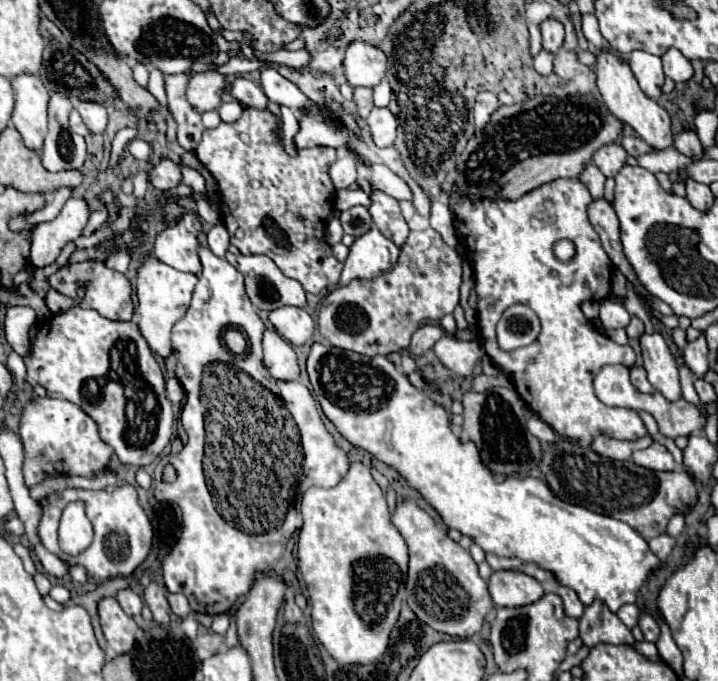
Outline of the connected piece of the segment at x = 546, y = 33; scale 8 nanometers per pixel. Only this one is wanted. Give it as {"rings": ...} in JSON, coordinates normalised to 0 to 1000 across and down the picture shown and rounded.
{"rings":[[[763,26],[752,35],[752,41],[755,41],[755,68],[766,76],[777,76],[786,62],[786,35]]]}

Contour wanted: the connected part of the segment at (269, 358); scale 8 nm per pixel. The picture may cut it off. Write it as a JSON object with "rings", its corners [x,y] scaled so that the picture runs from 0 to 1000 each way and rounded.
{"rings":[[[382,482],[368,485],[365,496],[368,511],[368,535],[384,558],[412,558],[415,555],[415,532],[407,505],[398,502]]]}

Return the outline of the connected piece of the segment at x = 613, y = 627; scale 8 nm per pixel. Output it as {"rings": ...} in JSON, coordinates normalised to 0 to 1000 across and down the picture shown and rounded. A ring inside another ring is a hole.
{"rings":[[[827,881],[822,890],[816,890],[808,907],[808,937],[822,952],[836,943],[877,949],[886,943],[877,922],[872,922],[838,881]]]}

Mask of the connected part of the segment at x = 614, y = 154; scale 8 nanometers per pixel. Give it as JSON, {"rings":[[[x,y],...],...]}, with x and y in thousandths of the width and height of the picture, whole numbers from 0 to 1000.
{"rings":[[[855,209],[855,211],[844,211],[836,220],[830,220],[825,238],[836,247],[841,258],[855,261],[861,250],[872,241],[872,232],[875,232],[875,223],[861,209]]]}

